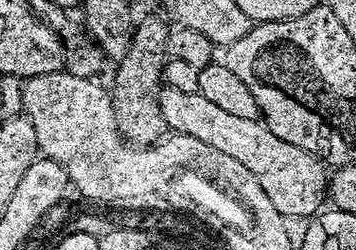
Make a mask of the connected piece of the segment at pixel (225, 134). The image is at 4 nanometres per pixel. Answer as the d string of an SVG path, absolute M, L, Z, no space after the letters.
M167 89L161 95L161 107L169 129L177 135L187 135L206 143L233 162L242 164L255 175L267 199L274 204L286 219L305 217L309 219L327 197L327 177L325 169L312 153L295 149L283 143L273 132L259 121L237 119L227 111L220 110L215 103L206 101L200 94L190 94Z

